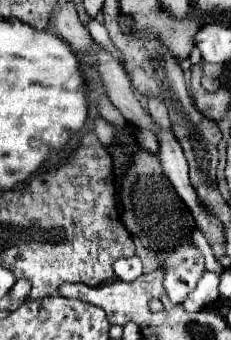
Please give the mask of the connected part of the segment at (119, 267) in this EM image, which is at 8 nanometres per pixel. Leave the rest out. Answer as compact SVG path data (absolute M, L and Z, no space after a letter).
M138 256L132 258L120 258L114 262L114 274L118 280L132 282L142 274L142 262Z

